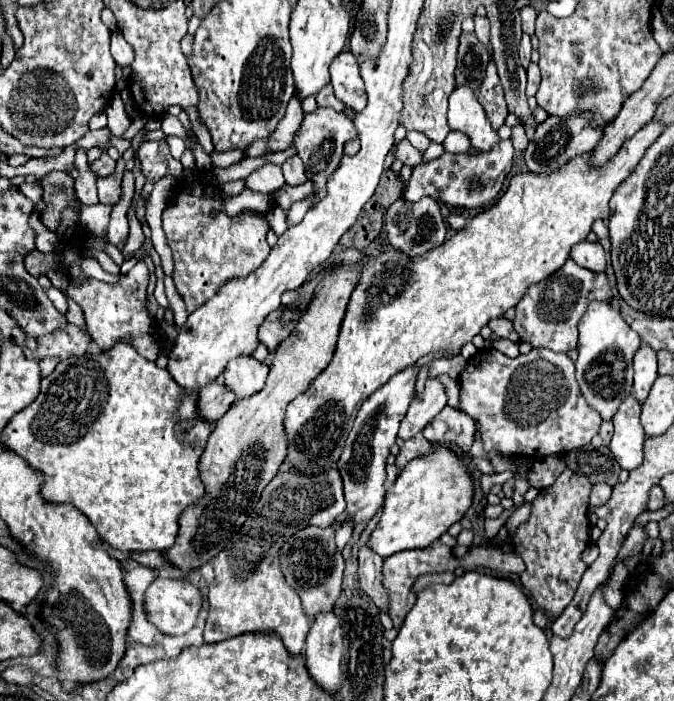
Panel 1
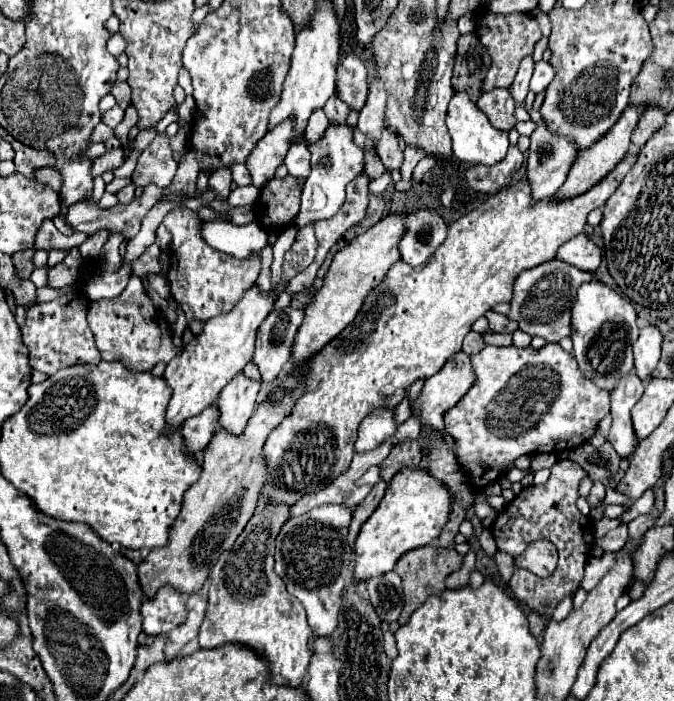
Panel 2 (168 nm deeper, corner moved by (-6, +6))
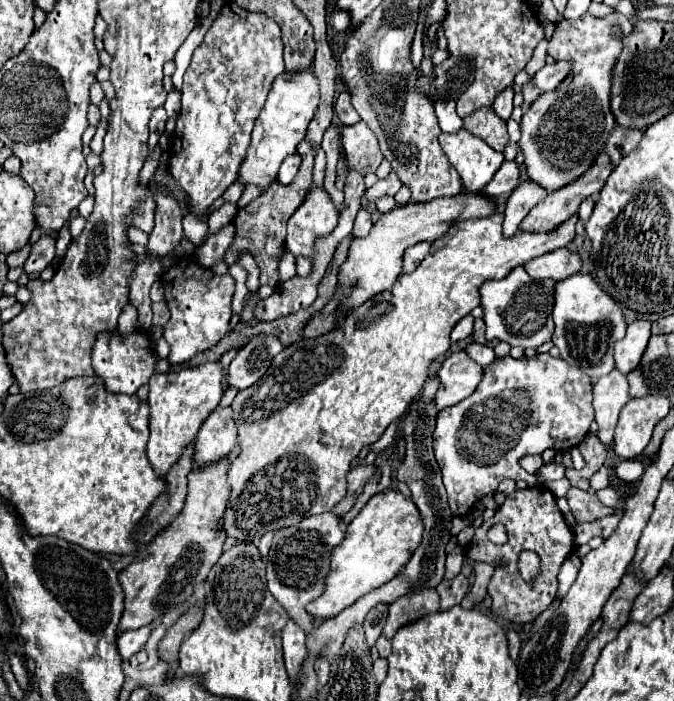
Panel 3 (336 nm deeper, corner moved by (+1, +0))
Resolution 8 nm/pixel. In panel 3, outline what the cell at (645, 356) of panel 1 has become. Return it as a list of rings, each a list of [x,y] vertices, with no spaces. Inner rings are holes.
[[[640,319],[632,321],[628,325],[626,337],[614,345],[614,359],[616,359],[616,369],[628,375],[628,371],[634,371],[640,365],[640,359],[648,347],[650,339],[650,321]]]

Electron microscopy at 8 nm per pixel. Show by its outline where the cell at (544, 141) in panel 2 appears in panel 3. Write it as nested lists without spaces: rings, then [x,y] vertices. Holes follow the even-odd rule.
[[[524,179],[510,195],[506,205],[506,219],[504,219],[504,235],[514,235],[522,223],[522,219],[530,213],[534,205],[538,205],[542,199],[546,199],[548,191],[544,187],[532,183],[532,179]]]

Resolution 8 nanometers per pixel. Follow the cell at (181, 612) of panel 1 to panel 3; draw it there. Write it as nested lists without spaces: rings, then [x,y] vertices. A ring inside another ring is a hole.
[[[154,621],[154,623],[150,623],[150,625],[140,627],[140,629],[122,631],[122,633],[118,635],[118,651],[120,651],[120,655],[122,655],[124,661],[128,661],[134,653],[138,653],[138,651],[144,647],[144,643],[148,641],[152,629],[154,629],[158,623],[160,623],[160,621]]]

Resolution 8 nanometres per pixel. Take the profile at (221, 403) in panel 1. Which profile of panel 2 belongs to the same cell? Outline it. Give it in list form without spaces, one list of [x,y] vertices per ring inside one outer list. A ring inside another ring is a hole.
[[[211,405],[211,409],[205,409],[199,417],[191,417],[191,421],[187,421],[187,425],[181,429],[185,451],[191,455],[201,453],[215,435],[217,427],[219,423],[215,421],[215,405]]]

